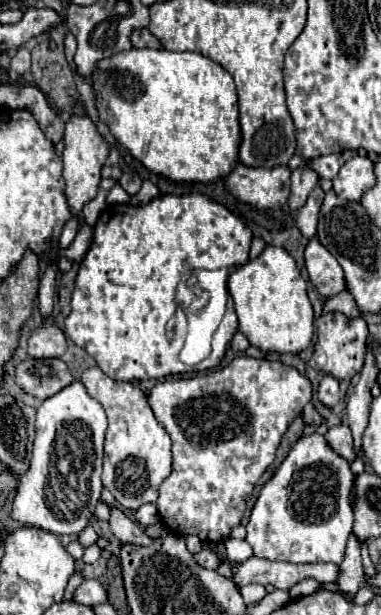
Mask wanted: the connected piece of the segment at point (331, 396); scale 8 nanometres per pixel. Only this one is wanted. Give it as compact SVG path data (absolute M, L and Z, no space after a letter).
M326 375L320 385L318 385L318 401L326 407L334 407L340 399L340 387L338 387L338 379Z

